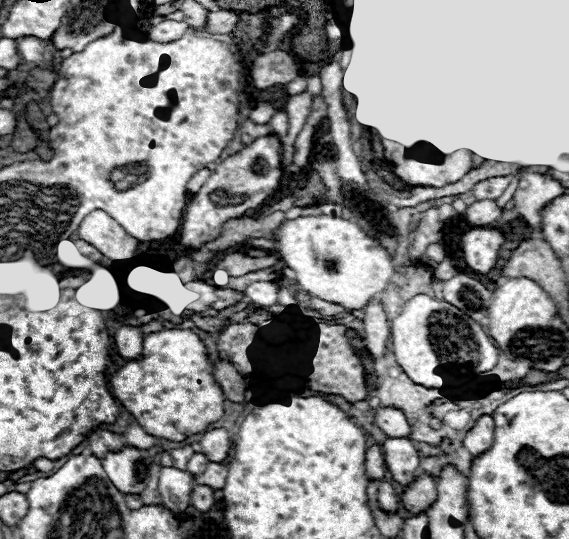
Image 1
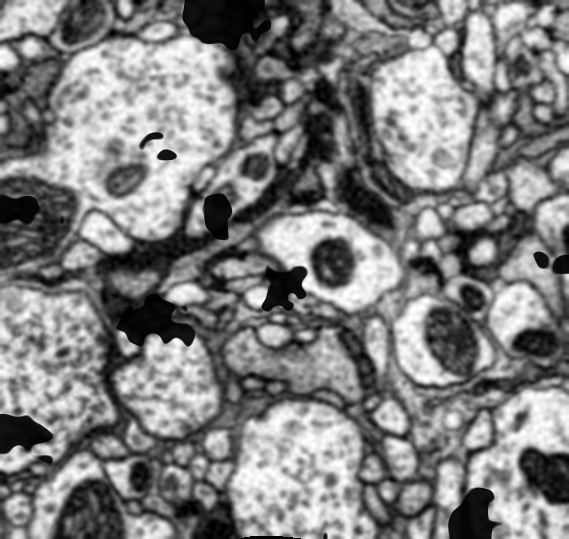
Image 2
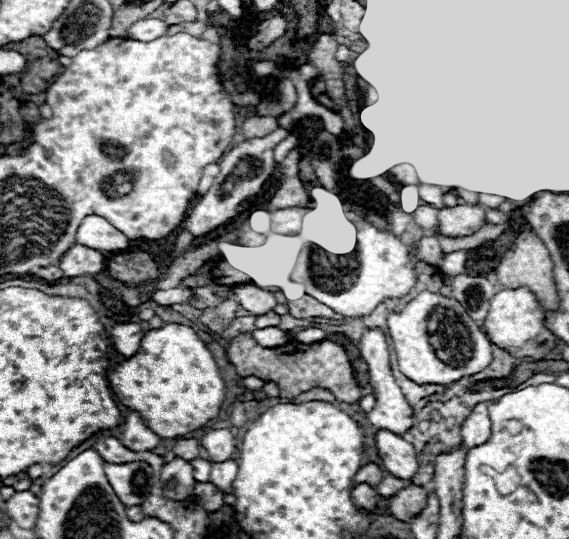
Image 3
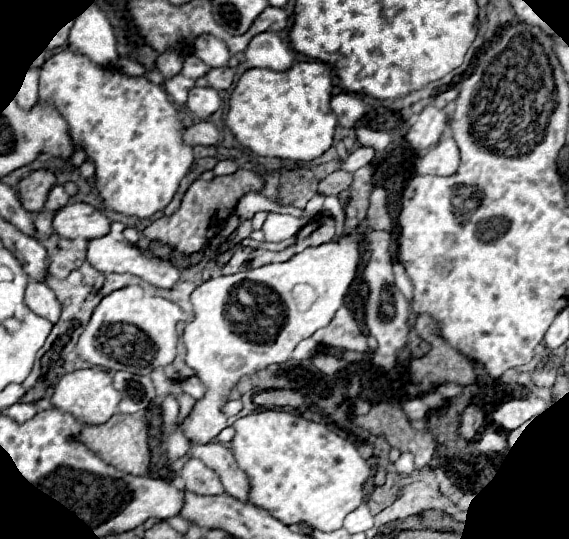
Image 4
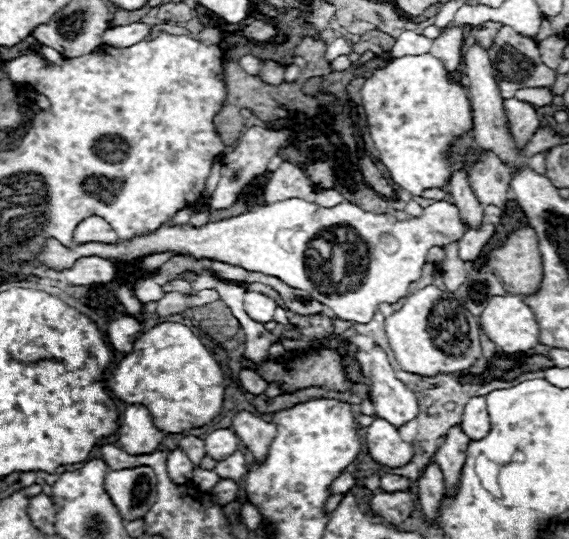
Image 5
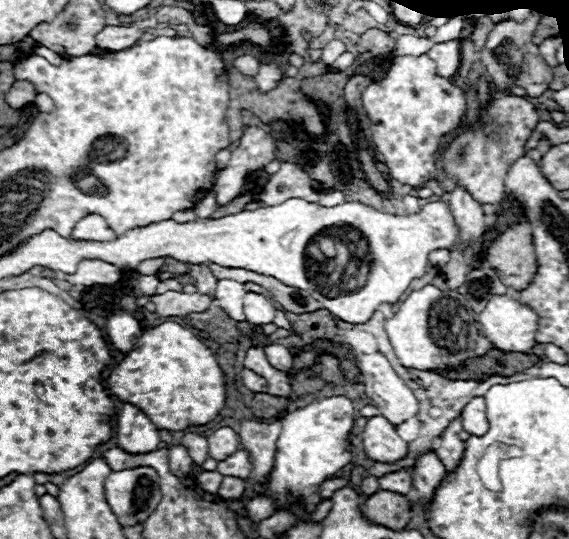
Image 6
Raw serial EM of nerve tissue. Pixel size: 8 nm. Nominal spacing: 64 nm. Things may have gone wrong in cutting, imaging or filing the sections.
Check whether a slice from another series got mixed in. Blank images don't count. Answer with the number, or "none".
none

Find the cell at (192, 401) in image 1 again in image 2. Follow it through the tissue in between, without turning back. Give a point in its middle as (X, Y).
(172, 388)

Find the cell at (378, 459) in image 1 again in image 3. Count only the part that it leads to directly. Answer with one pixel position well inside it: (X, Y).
(371, 474)

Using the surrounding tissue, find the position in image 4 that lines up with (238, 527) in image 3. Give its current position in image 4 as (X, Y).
(132, 57)

